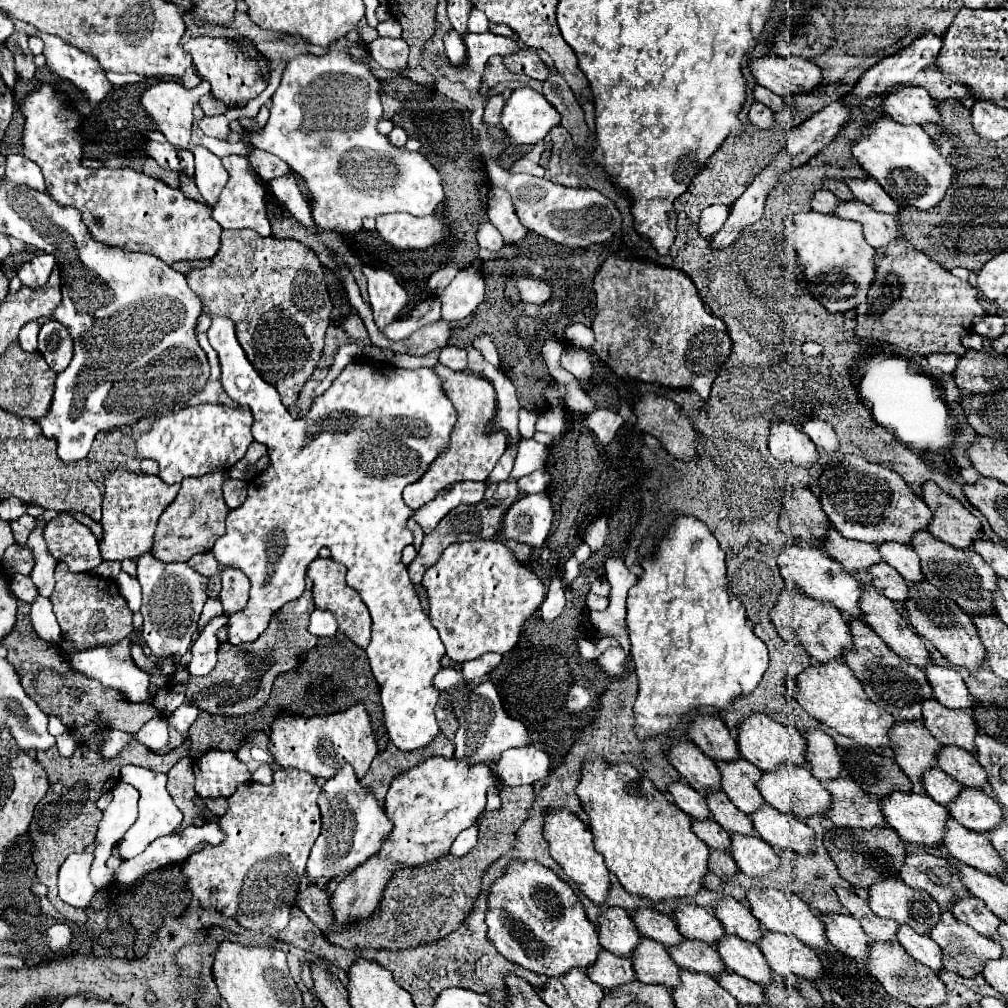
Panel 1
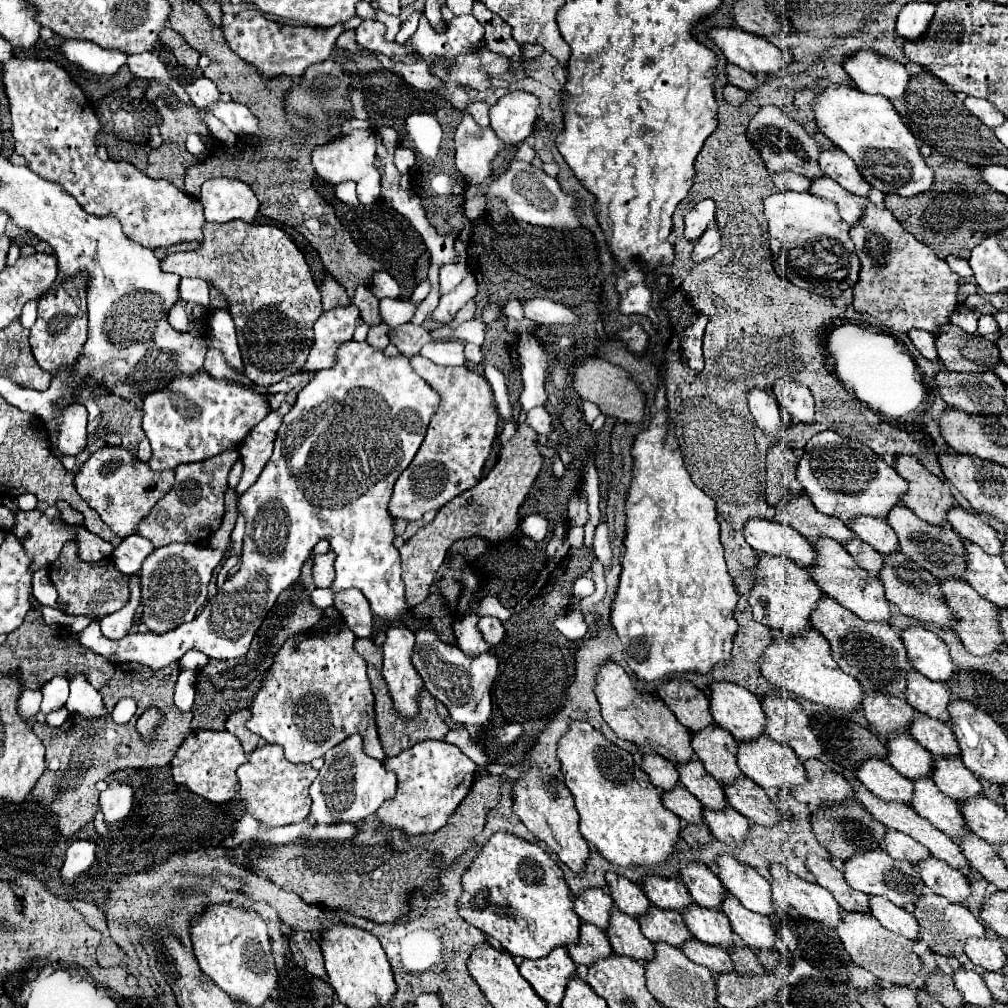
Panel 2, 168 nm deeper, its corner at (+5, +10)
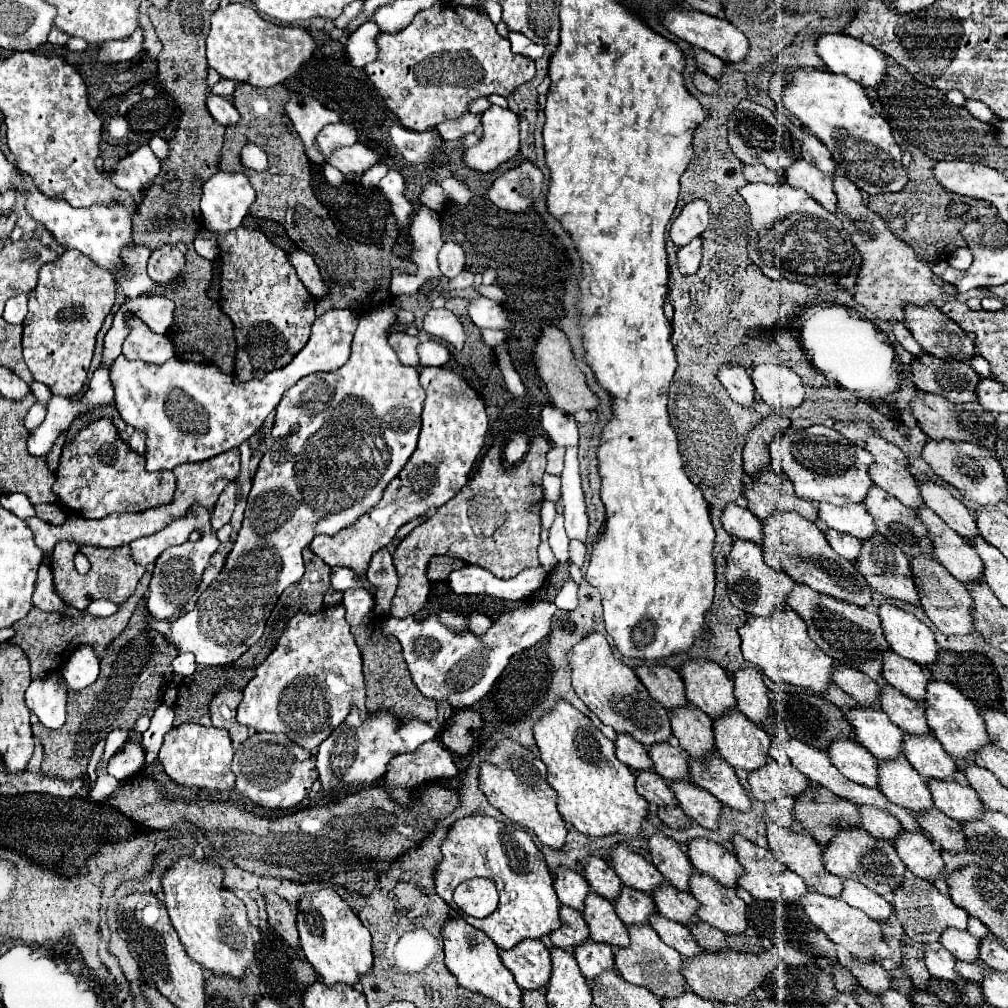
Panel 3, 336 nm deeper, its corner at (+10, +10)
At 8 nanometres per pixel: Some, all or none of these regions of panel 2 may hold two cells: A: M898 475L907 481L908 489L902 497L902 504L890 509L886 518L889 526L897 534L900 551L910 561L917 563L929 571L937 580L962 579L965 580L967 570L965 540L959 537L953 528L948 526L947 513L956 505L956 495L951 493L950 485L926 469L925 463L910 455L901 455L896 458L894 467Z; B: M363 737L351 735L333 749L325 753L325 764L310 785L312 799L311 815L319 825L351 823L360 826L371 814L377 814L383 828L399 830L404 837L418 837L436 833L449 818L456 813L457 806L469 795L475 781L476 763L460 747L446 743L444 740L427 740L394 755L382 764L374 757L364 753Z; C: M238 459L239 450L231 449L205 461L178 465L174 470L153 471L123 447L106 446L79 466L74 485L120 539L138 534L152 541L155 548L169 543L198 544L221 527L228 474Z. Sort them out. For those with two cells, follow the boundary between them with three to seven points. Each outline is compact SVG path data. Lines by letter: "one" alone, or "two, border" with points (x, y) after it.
A: two, border (902, 504), (908, 506), (919, 517), (931, 524), (947, 524)
B: two, border (384, 764), (395, 775), (396, 786), (393, 795), (376, 810), (376, 813)
C: two, border (174, 470), (172, 486), (138, 523), (136, 529), (138, 533)

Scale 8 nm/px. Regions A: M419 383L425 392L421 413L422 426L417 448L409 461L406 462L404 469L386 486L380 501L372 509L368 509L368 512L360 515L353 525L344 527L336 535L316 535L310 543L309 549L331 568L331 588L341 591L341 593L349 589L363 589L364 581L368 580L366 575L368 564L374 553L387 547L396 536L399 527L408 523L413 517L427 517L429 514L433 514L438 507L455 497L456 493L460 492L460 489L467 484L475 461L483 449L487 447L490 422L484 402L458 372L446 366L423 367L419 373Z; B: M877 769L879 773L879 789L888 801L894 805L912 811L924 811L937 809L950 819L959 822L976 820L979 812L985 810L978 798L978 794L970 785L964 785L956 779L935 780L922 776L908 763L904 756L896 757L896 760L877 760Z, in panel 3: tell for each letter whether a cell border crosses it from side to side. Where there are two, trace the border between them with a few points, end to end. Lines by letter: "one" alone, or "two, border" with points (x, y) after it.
A: two, border (331, 568), (333, 566), (347, 566), (358, 576), (365, 575)
B: two, border (925, 779), (931, 801), (935, 807)

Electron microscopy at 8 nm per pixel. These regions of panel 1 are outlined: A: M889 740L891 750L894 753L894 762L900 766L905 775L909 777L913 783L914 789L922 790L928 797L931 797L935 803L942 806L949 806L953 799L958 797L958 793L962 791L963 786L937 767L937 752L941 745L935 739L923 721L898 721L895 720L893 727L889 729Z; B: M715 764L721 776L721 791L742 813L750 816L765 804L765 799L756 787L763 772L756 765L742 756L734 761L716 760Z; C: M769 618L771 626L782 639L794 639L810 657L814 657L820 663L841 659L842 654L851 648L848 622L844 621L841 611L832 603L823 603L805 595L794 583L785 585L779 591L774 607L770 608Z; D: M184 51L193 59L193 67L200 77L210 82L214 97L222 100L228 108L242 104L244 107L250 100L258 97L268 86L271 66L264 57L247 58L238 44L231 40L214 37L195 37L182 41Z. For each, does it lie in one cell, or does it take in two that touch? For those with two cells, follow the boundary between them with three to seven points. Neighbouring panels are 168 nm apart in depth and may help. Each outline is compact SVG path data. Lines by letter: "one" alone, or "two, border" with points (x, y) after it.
A: two, border (936, 766), (932, 766), (921, 775), (921, 789)
B: one
C: one
D: one

